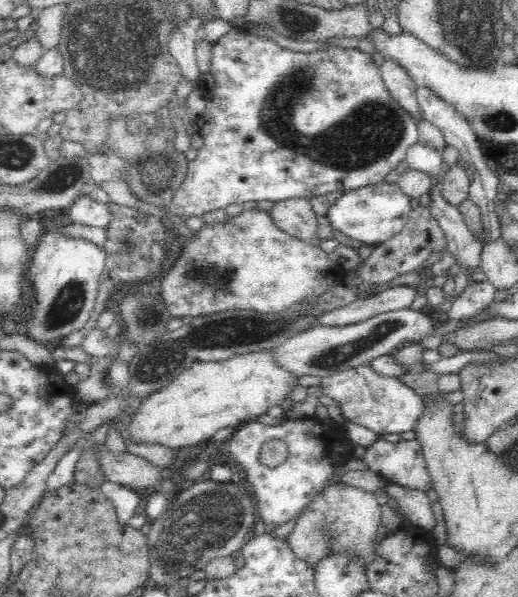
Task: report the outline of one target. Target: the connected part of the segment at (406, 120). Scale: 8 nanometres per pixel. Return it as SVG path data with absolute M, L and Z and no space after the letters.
M236 28L221 36L217 42L212 43L212 57L209 65L209 73L213 75L215 85L212 89L204 88L204 99L206 103L205 111L196 119L199 135L201 135L201 148L196 158L192 161L181 160L183 168L187 171L179 189L169 203L170 212L180 217L202 217L204 213L214 209L225 209L231 203L244 204L247 201L277 202L291 198L311 198L317 195L325 195L332 191L345 191L345 193L334 201L333 205L326 212L330 226L335 232L348 235L355 241L363 244L376 245L391 239L397 235L403 226L409 221L411 198L405 195L396 183L389 183L385 179L391 171L395 170L405 159L406 151L418 141L418 125L415 118L399 105L397 100L391 98L387 92L385 82L381 79L380 67L370 54L354 48L343 48L341 46L331 46L310 53L288 50L279 46L276 42L251 35L251 33L241 33Z

